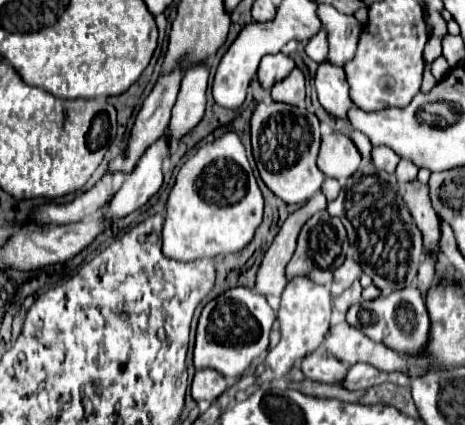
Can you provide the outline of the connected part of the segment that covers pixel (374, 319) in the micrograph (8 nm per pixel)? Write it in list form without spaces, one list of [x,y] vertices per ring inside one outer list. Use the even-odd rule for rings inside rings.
[[[403,287],[387,297],[353,303],[347,311],[347,323],[357,329],[361,325],[361,333],[367,335],[371,341],[383,343],[401,353],[415,353],[417,349],[421,349],[429,333],[429,315],[417,287]]]

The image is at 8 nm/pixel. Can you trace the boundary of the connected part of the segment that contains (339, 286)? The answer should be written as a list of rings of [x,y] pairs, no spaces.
[[[347,259],[347,261],[335,271],[335,277],[333,277],[333,283],[331,283],[331,293],[333,293],[335,297],[341,295],[359,275],[361,275],[361,265],[359,265],[357,261]]]

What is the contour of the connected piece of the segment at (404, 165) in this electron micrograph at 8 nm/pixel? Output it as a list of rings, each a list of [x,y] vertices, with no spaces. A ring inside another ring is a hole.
[[[401,159],[399,165],[397,165],[397,169],[395,169],[395,175],[399,177],[399,183],[407,183],[407,181],[411,181],[411,179],[417,177],[417,171],[419,171],[419,169],[417,169],[411,161]]]

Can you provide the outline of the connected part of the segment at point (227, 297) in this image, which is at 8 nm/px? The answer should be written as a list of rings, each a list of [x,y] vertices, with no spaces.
[[[235,287],[209,301],[199,317],[197,339],[193,351],[195,369],[217,369],[225,377],[239,377],[243,371],[267,351],[269,331],[275,321],[273,309],[267,305],[265,297],[247,287]]]

